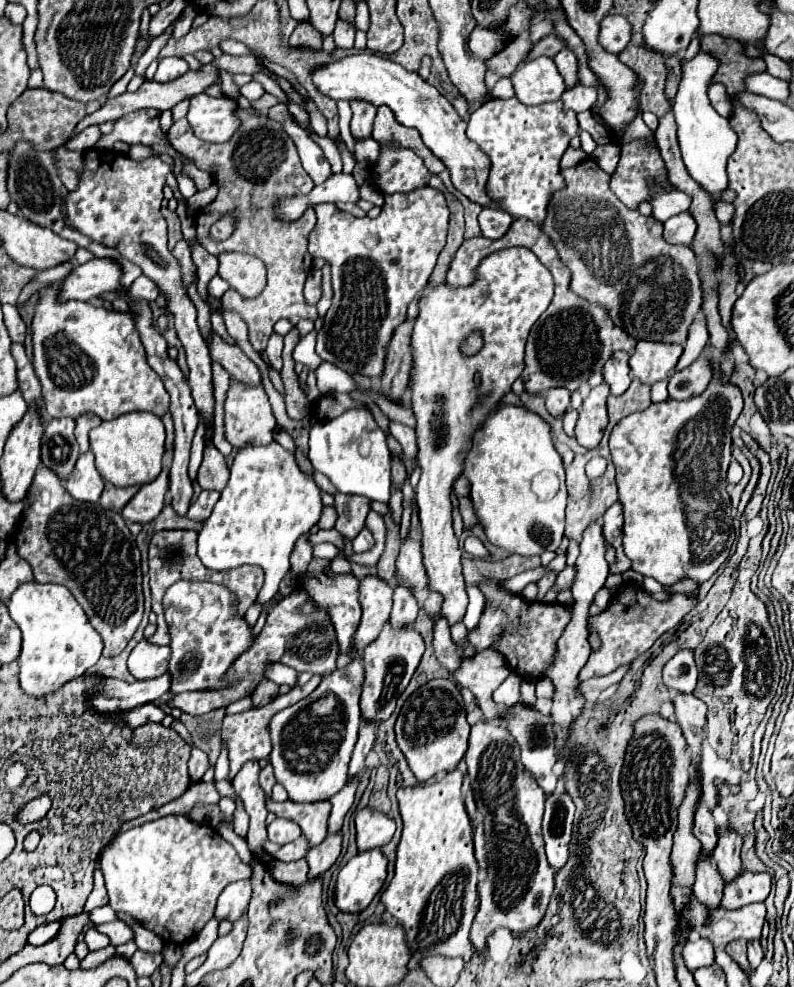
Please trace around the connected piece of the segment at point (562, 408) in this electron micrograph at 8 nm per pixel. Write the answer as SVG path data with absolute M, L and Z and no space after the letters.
M553 387L551 391L545 391L545 403L547 403L547 411L555 417L563 415L569 407L569 397L571 393L563 387Z

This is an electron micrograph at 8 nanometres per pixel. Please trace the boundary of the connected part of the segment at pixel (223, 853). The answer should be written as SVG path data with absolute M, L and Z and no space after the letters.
M167 815L119 835L101 857L101 869L109 893L109 905L137 919L145 929L155 931L165 943L185 943L197 935L213 917L219 893L233 881L249 879L251 867L245 865L231 843L211 827L195 823L183 815Z

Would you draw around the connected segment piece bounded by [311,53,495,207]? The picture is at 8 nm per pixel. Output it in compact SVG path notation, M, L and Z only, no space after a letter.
M357 53L357 55L345 55L341 59L333 59L325 65L319 65L311 71L311 79L315 87L331 97L331 99L363 99L373 103L375 107L387 105L397 121L405 127L413 127L421 133L423 143L439 157L443 159L445 167L451 171L451 181L457 191L467 195L471 201L477 201L479 205L495 207L491 199L485 195L485 183L487 183L487 167L489 159L479 151L475 143L471 143L465 135L465 119L457 115L453 105L427 81L423 81L419 75L405 71L401 65L373 55L373 53Z

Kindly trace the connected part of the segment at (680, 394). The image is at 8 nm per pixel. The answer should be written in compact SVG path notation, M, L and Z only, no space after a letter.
M697 359L687 369L677 371L669 377L669 399L683 401L693 395L699 395L705 391L709 381L711 381L711 367L707 359Z

